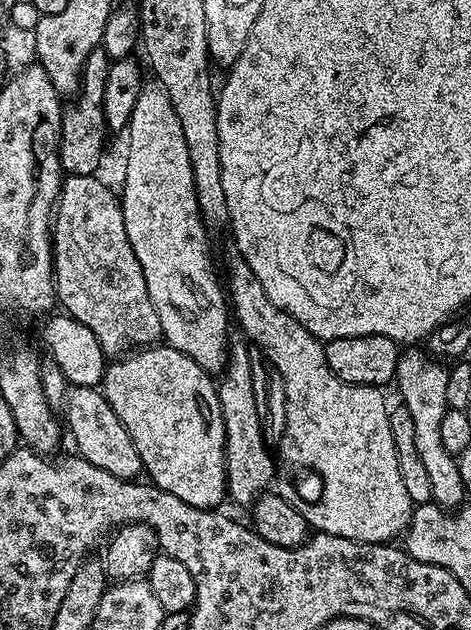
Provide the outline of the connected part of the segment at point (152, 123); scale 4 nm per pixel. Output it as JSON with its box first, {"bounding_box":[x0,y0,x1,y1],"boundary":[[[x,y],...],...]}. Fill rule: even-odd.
{"bounding_box":[120,83,230,372],"boundary":[[[152,83],[145,84],[126,130],[130,133],[130,152],[126,181],[120,190],[123,221],[138,265],[142,265],[142,277],[146,277],[150,301],[154,301],[154,309],[158,309],[158,321],[162,321],[163,342],[178,349],[178,353],[186,353],[190,361],[198,361],[204,371],[223,372],[224,364],[228,362],[230,305],[226,300],[225,288],[221,280],[220,283],[216,280],[216,271],[212,268],[209,232],[198,209],[193,169],[182,123],[163,88]]]}

